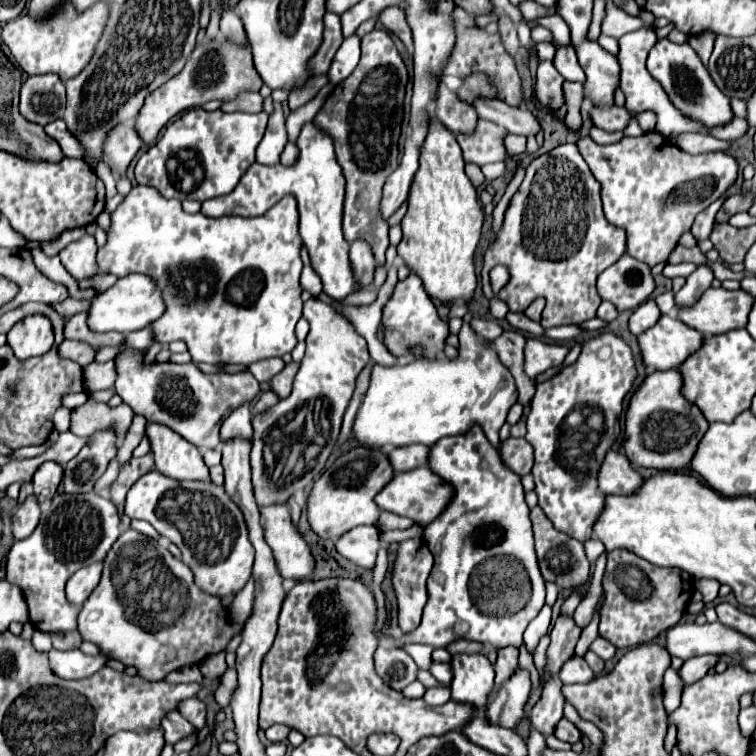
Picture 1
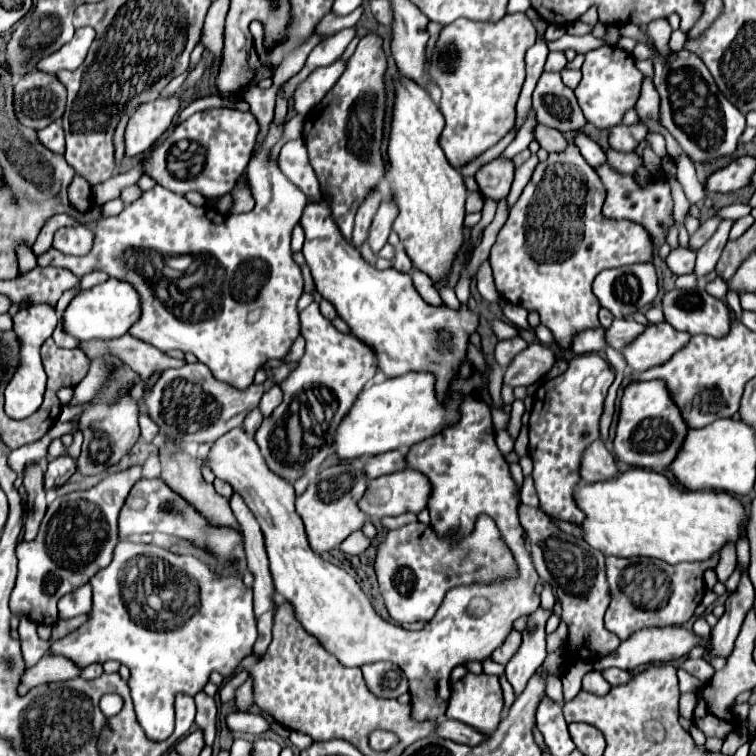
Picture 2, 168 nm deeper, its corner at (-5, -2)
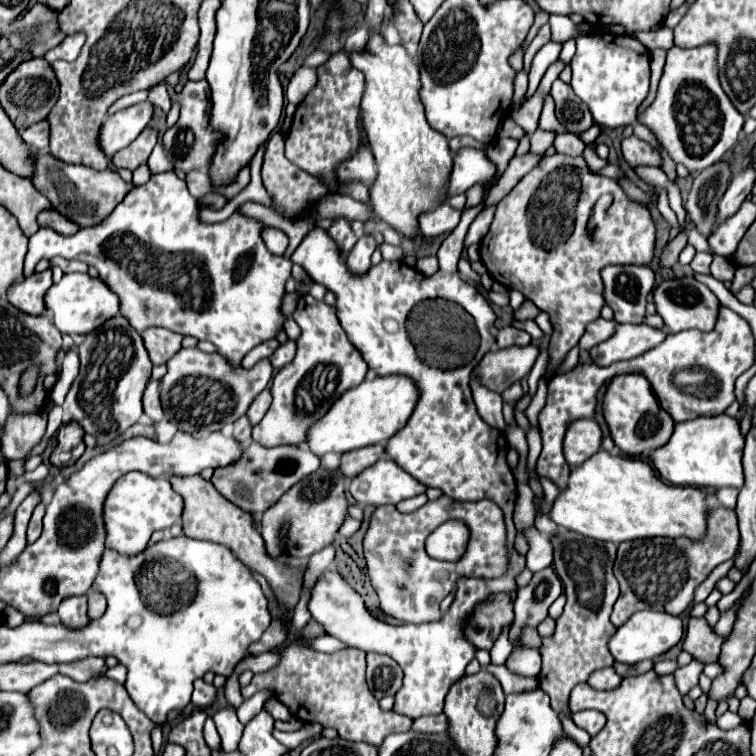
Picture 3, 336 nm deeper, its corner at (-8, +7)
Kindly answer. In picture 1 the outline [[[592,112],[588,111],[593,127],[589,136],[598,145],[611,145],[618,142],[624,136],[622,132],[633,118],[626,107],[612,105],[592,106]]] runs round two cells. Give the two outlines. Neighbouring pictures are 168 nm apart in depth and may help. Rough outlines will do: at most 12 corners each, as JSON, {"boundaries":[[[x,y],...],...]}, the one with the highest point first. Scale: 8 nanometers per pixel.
{"boundaries":[[[592,106],[593,127],[623,131],[633,118],[626,107]],[[592,127],[589,136],[598,145],[611,145],[622,139],[622,131],[607,132]]]}

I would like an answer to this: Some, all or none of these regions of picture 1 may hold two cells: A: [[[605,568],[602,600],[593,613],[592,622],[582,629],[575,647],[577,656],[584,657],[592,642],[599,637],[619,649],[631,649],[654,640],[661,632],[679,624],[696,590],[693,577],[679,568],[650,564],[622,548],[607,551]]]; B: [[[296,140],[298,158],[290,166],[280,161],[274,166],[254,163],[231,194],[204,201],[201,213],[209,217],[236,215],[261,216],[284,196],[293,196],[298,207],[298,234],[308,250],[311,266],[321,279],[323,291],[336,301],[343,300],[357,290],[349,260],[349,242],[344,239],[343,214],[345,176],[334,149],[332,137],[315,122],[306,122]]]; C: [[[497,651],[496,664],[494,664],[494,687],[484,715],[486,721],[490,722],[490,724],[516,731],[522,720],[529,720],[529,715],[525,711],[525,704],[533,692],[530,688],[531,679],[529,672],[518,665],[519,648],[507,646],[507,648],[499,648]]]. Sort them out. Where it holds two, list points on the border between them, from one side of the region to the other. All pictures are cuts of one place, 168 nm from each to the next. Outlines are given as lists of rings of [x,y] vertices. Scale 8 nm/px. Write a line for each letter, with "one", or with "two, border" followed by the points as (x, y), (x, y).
A: two, border (600, 604), (598, 608), (599, 636)
B: one
C: two, border (519, 666), (496, 694), (490, 698)

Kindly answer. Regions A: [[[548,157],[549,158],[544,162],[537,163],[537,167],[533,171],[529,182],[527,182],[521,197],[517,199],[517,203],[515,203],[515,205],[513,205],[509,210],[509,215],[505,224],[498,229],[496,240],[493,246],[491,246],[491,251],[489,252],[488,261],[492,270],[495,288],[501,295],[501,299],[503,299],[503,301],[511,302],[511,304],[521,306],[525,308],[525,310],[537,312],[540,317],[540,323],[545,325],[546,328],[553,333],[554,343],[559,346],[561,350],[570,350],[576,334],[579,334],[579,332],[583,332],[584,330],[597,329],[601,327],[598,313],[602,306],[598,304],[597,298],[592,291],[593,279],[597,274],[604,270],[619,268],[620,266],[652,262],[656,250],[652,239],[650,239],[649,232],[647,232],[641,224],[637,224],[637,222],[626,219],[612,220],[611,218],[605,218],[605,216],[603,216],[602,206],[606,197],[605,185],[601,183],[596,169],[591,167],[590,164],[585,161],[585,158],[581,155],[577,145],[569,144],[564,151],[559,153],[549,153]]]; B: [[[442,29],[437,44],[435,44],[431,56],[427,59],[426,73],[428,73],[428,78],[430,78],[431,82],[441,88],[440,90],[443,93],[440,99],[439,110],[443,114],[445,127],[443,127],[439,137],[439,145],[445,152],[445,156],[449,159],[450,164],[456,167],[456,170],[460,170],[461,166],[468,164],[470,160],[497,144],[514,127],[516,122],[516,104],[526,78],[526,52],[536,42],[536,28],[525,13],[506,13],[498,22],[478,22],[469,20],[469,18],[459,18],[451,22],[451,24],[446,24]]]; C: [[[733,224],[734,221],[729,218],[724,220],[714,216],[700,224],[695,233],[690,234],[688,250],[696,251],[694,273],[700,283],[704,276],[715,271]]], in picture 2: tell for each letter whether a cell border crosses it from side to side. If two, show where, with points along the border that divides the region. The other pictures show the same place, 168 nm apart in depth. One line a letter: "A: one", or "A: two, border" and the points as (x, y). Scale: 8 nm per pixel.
A: one
B: one
C: two, border (721, 218), (719, 225), (712, 235), (703, 245), (695, 250)

